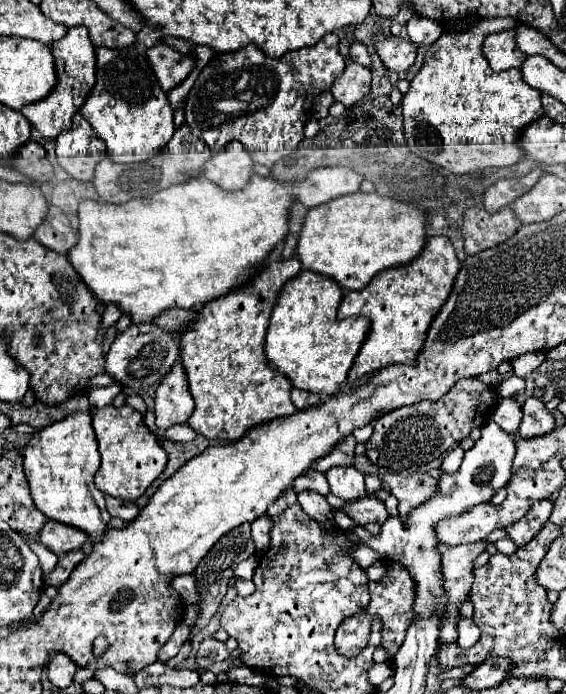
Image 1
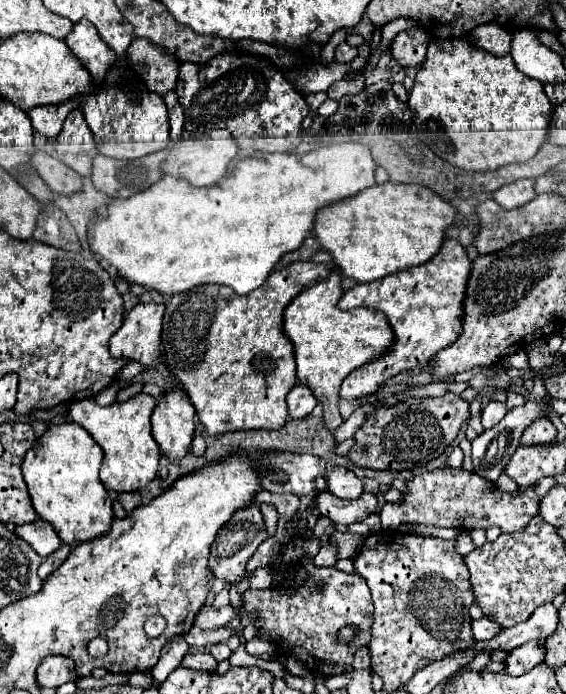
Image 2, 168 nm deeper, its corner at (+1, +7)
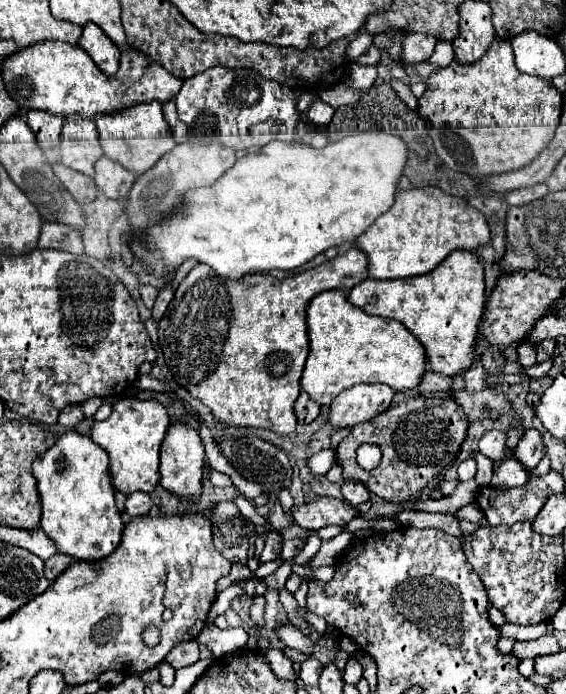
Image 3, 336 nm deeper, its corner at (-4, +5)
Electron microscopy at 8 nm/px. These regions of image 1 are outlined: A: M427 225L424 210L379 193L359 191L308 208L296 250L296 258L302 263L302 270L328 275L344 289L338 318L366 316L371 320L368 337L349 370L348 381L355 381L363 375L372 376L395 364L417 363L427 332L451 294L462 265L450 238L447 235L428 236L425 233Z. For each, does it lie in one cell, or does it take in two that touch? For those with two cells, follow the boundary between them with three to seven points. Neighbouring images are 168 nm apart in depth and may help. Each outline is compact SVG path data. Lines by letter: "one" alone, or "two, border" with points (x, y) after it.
A: two, border (428, 236), (424, 247), (413, 260), (400, 266), (382, 270), (364, 288), (345, 291)

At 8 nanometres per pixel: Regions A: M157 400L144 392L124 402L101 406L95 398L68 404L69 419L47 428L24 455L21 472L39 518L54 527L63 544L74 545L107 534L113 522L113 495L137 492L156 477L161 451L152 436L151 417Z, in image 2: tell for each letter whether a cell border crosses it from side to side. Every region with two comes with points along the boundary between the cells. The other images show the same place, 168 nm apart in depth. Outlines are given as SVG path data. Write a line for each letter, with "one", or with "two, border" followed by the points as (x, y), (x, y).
A: two, border (69, 419), (79, 423), (101, 448), (99, 480), (113, 494)

